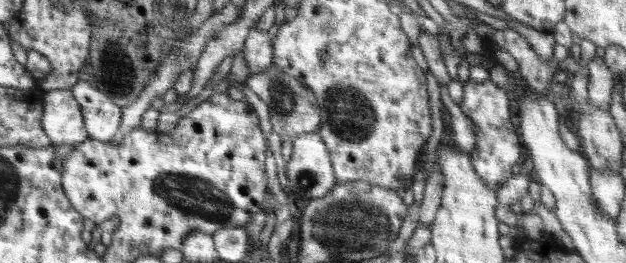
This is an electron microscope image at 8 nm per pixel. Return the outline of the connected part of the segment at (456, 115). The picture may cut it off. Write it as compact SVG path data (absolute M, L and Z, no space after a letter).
M440 86L441 101L451 115L452 145L456 150L469 153L475 146L474 121L472 121L460 108L455 104L449 94L448 86Z

